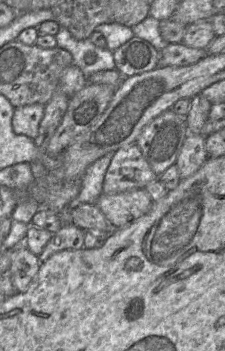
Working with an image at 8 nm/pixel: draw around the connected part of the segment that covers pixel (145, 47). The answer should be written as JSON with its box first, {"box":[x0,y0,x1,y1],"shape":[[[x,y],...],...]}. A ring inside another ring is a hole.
{"box":[113,36,160,77],"shape":[[[134,36],[113,51],[116,68],[123,77],[154,70],[160,65],[160,52],[148,41]]]}

